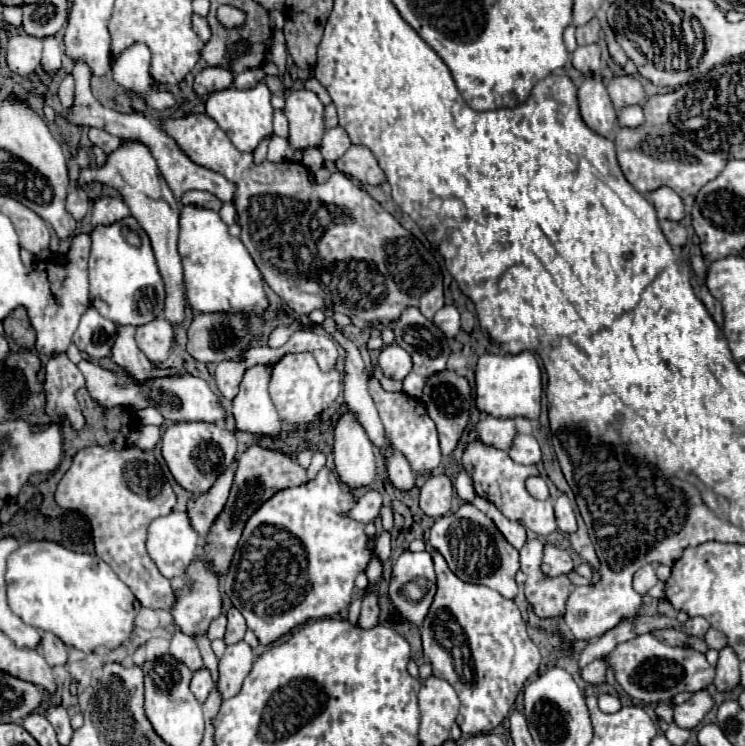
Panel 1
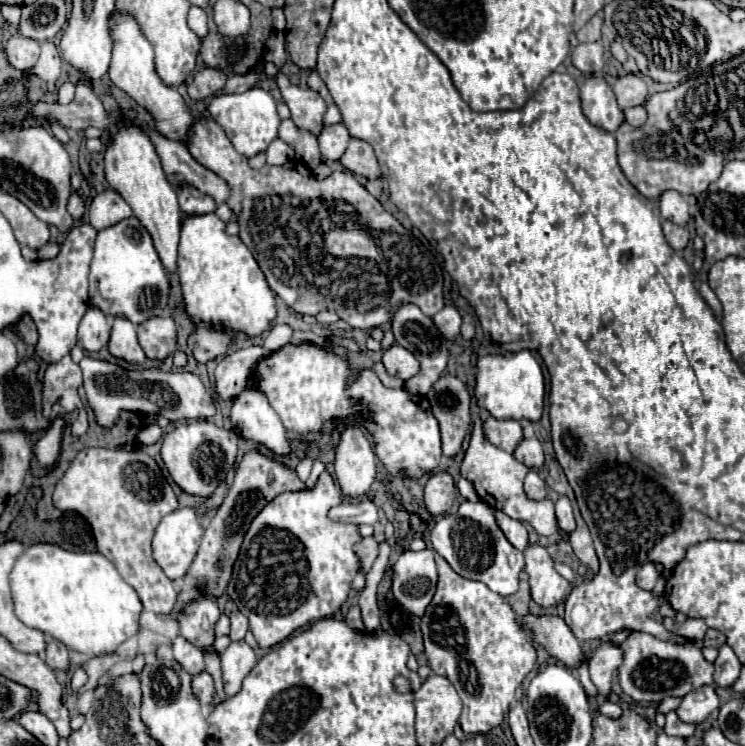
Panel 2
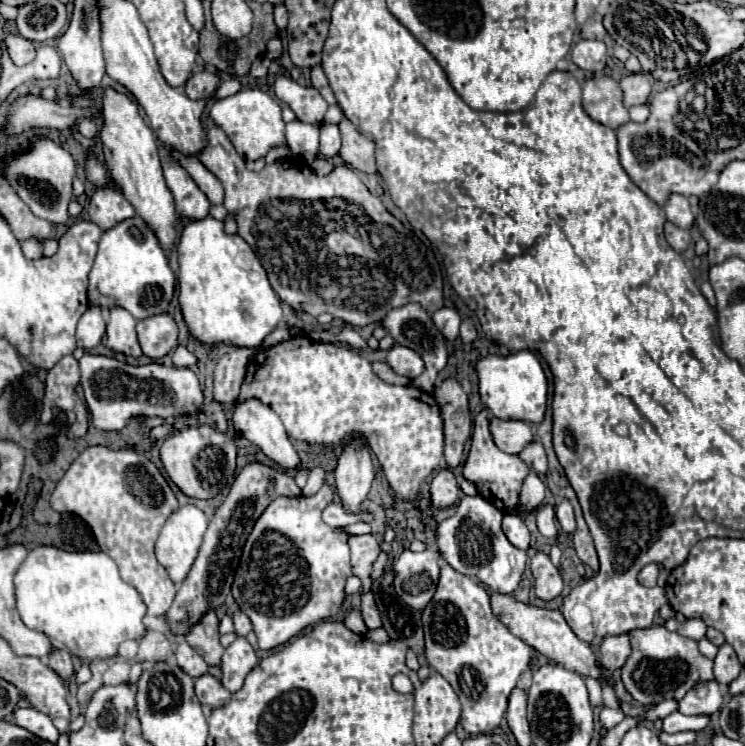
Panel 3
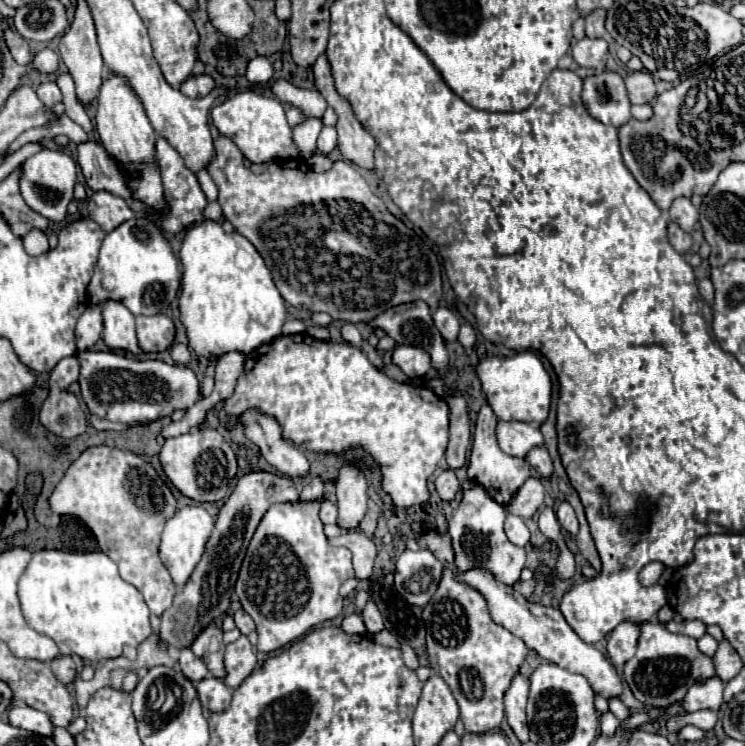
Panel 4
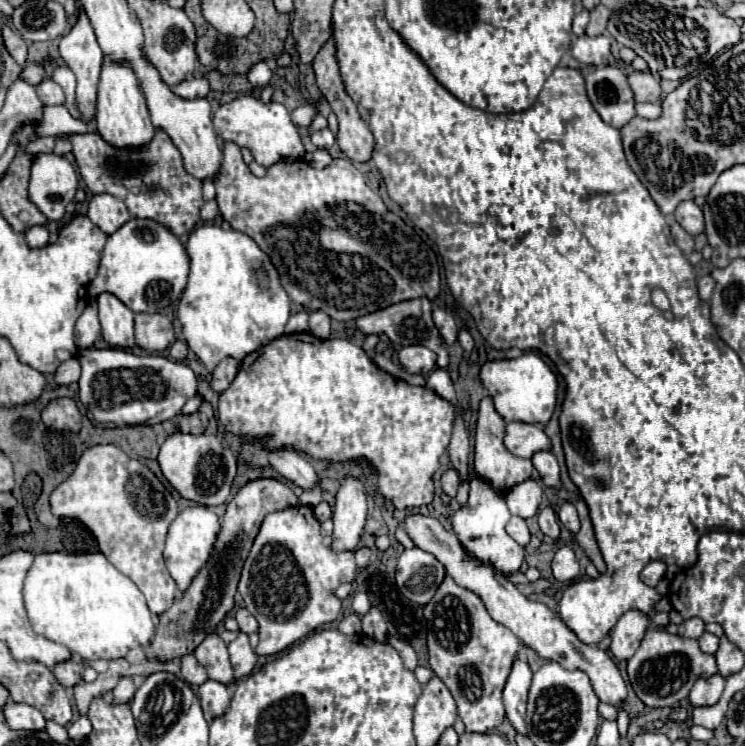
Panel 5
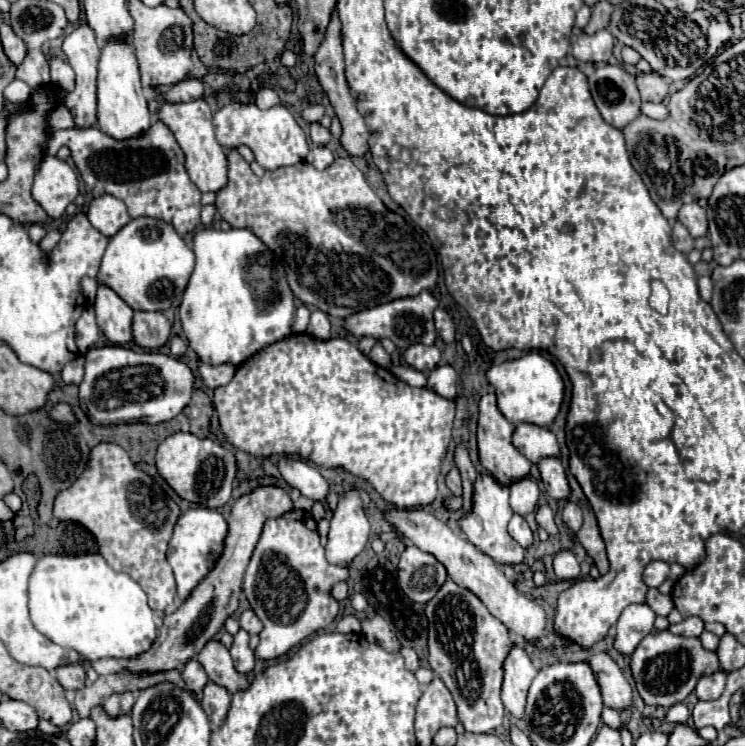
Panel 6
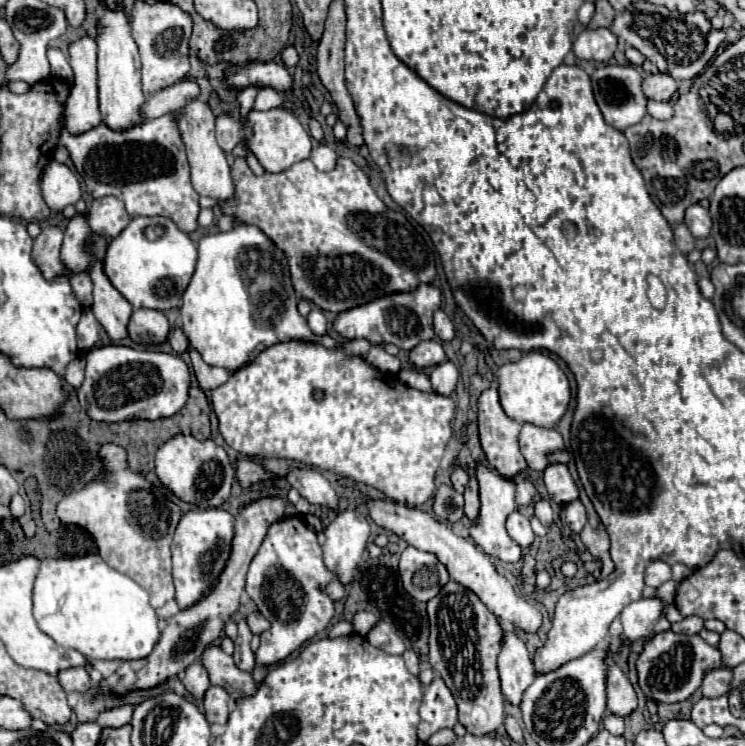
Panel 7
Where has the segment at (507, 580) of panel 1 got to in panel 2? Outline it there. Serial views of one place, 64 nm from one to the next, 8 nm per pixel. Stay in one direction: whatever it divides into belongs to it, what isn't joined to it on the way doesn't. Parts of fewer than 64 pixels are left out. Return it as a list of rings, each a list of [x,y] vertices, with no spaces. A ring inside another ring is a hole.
[[[462,502],[456,514],[448,514],[438,518],[436,526],[430,532],[430,542],[434,550],[444,556],[450,568],[468,580],[484,582],[492,592],[500,596],[512,596],[518,590],[518,574],[524,568],[524,556],[516,550],[502,530],[498,528],[492,508],[484,502]]]

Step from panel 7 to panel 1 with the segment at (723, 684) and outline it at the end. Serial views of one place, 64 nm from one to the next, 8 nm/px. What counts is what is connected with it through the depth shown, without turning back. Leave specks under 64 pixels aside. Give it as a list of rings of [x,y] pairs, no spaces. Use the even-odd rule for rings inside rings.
[[[700,690],[696,692],[688,702],[680,704],[680,706],[674,706],[674,722],[680,726],[680,728],[688,728],[692,730],[702,718],[704,714],[712,708],[712,698],[706,690]]]

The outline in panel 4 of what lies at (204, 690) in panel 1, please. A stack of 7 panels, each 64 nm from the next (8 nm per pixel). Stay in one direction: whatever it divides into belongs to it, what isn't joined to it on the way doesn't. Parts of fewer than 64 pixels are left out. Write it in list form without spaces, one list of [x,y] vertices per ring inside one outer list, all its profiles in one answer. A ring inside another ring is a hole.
[[[206,676],[196,684],[198,698],[202,702],[202,708],[210,712],[222,712],[230,706],[232,700],[232,690],[224,686],[224,682],[216,676]]]

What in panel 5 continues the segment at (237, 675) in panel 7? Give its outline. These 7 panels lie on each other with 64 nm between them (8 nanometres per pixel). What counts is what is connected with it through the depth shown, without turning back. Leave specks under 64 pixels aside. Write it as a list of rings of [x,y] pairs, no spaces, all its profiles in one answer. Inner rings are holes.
[[[212,632],[212,634],[208,634],[208,638],[204,638],[204,642],[194,650],[194,656],[206,668],[208,678],[212,678],[216,682],[222,682],[222,684],[232,684],[234,682],[232,666],[230,666],[228,652],[226,652],[226,644],[216,632]]]

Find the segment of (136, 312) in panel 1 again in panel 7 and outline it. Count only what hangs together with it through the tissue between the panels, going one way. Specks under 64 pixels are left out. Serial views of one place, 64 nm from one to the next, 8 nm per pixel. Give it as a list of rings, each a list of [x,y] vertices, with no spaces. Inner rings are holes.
[[[134,218],[116,238],[108,242],[104,254],[104,274],[110,284],[132,304],[132,308],[170,310],[180,308],[182,294],[194,274],[196,244],[178,230],[170,218]]]

